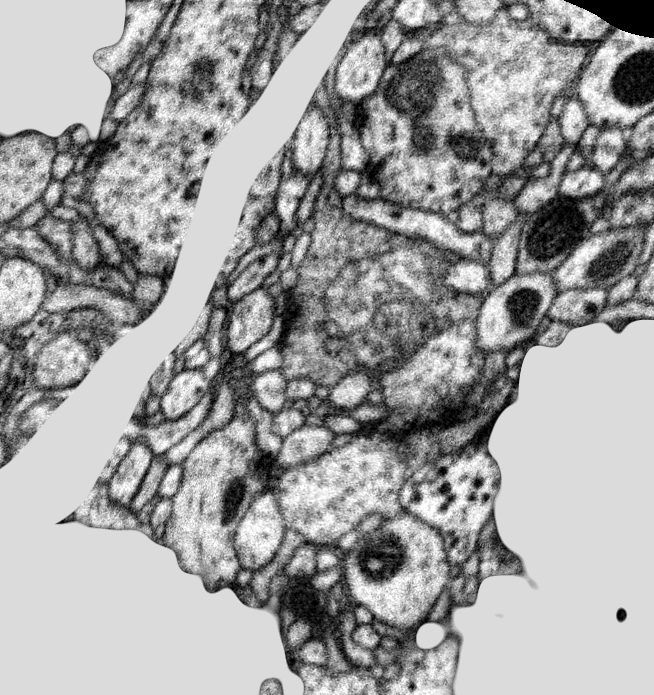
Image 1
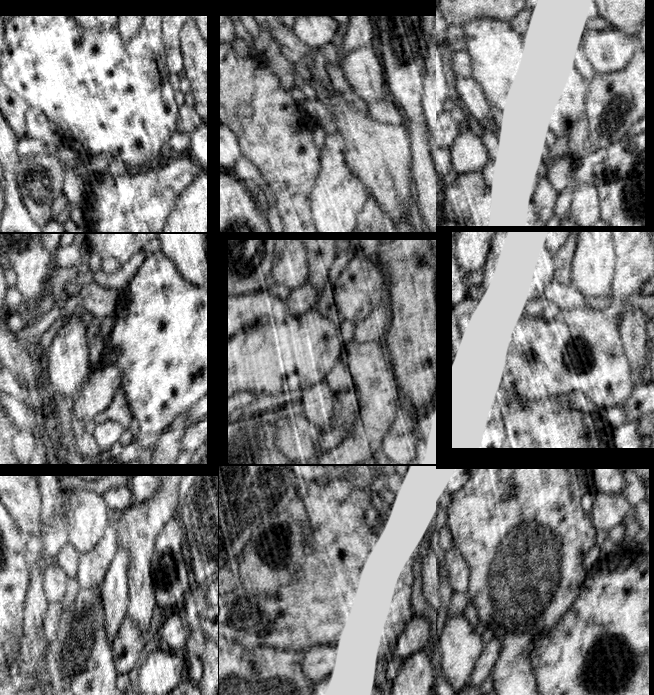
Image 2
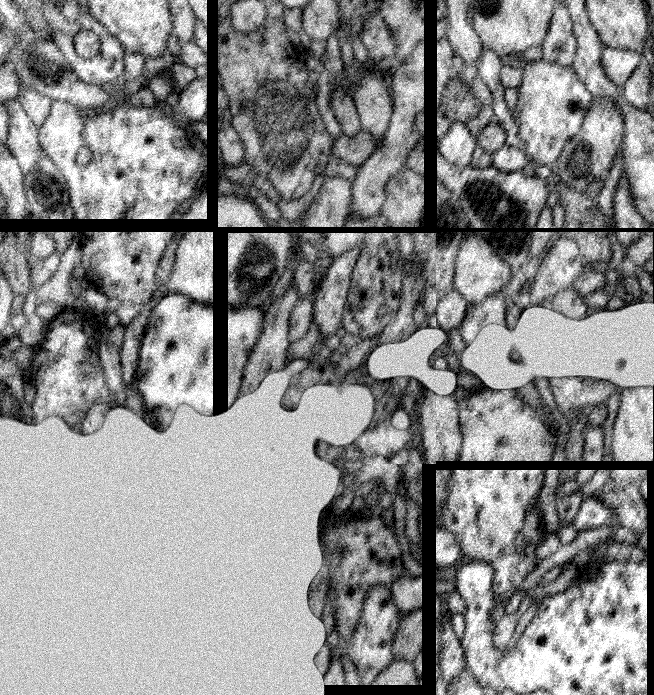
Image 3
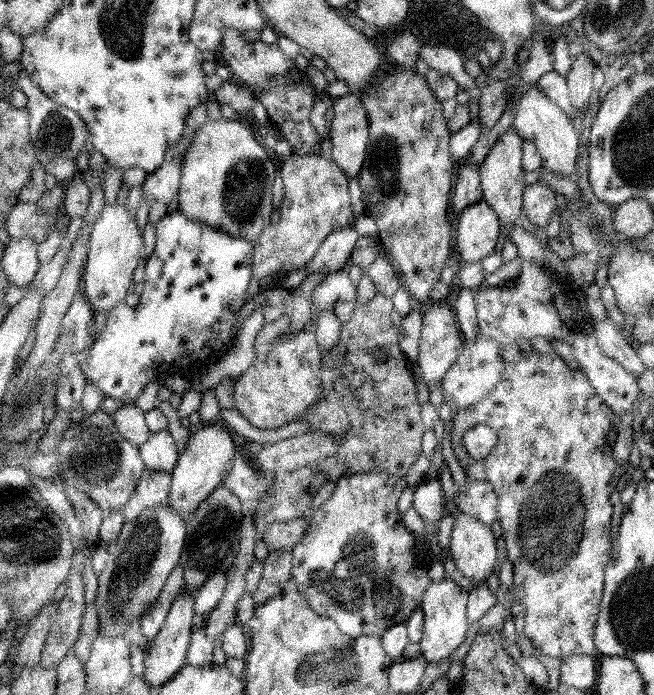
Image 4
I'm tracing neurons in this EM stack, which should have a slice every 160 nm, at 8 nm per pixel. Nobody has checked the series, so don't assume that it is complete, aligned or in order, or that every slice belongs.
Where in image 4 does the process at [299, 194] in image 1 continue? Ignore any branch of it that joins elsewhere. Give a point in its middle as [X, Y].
[480, 500]

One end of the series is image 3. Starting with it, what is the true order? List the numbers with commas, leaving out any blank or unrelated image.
3, 2, 4, 1

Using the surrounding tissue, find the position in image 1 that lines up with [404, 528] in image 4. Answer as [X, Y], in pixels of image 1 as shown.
[367, 156]

